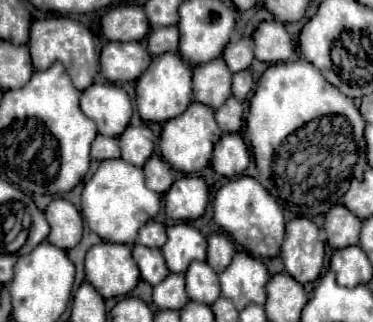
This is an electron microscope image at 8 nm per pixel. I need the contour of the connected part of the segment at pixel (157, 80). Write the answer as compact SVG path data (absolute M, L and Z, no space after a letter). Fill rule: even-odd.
M174 52L152 58L148 70L140 76L136 86L136 106L140 118L146 122L166 122L180 116L192 102L192 68Z

